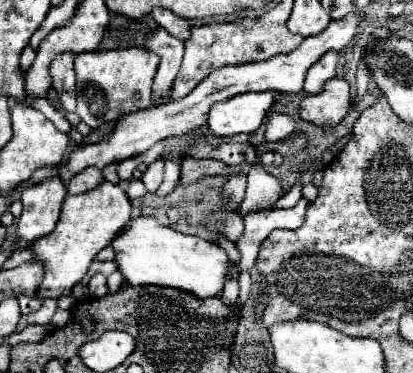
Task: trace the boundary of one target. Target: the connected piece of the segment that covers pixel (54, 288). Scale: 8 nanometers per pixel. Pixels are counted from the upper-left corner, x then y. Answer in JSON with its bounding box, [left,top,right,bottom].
[34,182,132,298]

